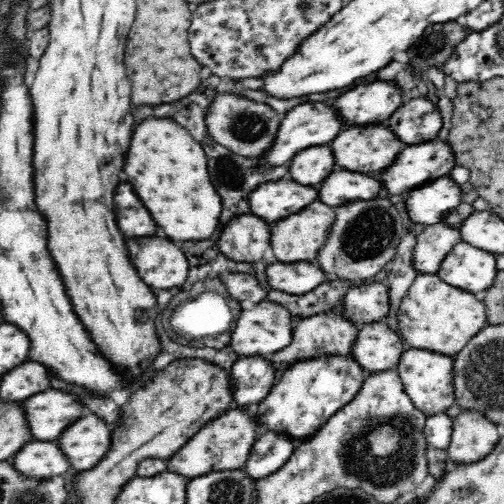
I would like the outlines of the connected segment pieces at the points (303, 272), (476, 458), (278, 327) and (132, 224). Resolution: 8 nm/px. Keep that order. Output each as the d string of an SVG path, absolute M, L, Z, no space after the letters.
M314 262L272 263L266 266L263 285L267 290L278 290L301 295L325 282L328 277Z
M462 411L456 418L452 418L452 423L450 444L445 449L451 464L471 465L472 463L483 461L499 443L498 432L496 431L497 425L489 422L478 411Z
M260 301L251 310L241 310L234 324L228 345L238 358L261 356L266 359L274 352L282 350L284 346L288 346L292 340L292 317L284 307L270 301Z
M120 184L114 192L116 224L127 238L154 237L156 222L150 218L148 210L142 206L130 184Z

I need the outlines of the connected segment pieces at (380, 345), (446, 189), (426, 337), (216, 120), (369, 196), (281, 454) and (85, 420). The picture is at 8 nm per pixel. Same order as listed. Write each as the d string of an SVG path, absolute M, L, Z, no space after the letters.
M380 320L359 326L349 356L373 374L394 369L402 353L400 337Z
M444 176L409 191L404 205L410 222L418 229L442 222L461 204L458 186L452 178Z
M417 274L400 303L397 319L401 336L411 347L451 358L487 324L486 309L480 296L446 285L437 274Z
M218 92L206 114L208 134L214 145L228 148L233 154L242 157L260 157L273 144L274 132L278 132L284 114L268 104L256 102L236 92Z
M348 170L330 174L317 190L320 200L328 206L340 206L348 200L373 200L379 197L378 194L383 195L378 180Z
M270 431L260 433L252 444L248 460L239 470L255 481L268 477L284 466L295 447L295 441L286 435Z
M87 412L80 419L68 424L68 428L54 443L60 447L68 466L72 466L77 472L88 470L96 466L96 462L100 462L100 458L108 452L110 430L111 424Z

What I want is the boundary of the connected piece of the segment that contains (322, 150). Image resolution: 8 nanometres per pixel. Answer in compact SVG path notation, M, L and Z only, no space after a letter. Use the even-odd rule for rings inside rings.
M326 146L306 148L292 158L289 167L289 178L297 184L311 186L320 184L334 168L332 150Z

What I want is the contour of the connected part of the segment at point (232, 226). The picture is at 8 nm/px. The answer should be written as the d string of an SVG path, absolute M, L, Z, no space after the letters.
M252 214L232 218L217 233L218 251L236 262L259 261L270 248L270 226Z

